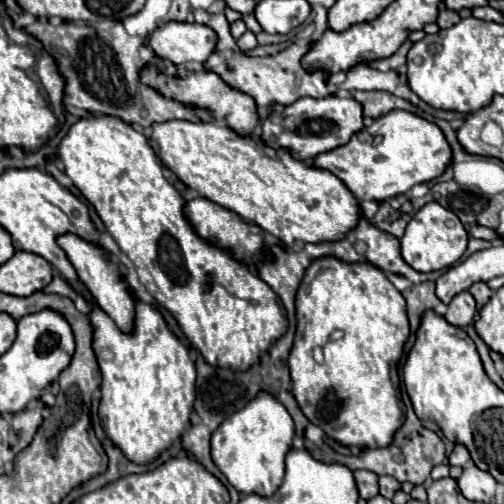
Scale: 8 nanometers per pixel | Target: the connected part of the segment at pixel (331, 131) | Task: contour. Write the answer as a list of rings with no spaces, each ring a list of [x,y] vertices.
[[[326,96],[326,98],[300,98],[294,104],[286,106],[284,112],[272,112],[264,122],[262,140],[270,148],[288,148],[300,160],[312,160],[322,152],[330,152],[340,144],[348,144],[348,140],[364,128],[362,122],[362,104],[354,98]]]

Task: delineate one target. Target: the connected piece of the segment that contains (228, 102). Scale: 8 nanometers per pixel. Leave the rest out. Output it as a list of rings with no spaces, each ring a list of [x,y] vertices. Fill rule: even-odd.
[[[150,62],[144,70],[142,70],[142,82],[154,86],[156,90],[160,90],[164,96],[170,96],[170,98],[176,98],[184,104],[192,104],[192,106],[198,106],[198,108],[204,108],[208,112],[212,112],[214,120],[224,120],[228,122],[228,126],[232,130],[236,130],[238,134],[242,136],[248,136],[254,126],[256,126],[256,120],[258,120],[258,112],[256,112],[256,104],[254,100],[248,96],[248,94],[242,94],[234,88],[230,88],[228,84],[222,82],[220,76],[216,76],[214,72],[190,72],[186,78],[172,78],[172,76],[166,76],[162,72],[158,72],[158,66],[154,62]]]

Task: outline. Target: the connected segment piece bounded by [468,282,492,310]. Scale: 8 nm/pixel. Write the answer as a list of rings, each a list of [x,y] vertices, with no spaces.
[[[476,282],[476,284],[472,284],[472,288],[470,288],[468,292],[474,296],[478,310],[480,310],[480,308],[490,300],[490,296],[492,296],[492,290],[488,288],[486,282]]]

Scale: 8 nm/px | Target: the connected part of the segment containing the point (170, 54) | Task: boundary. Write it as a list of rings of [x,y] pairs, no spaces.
[[[166,22],[148,34],[148,46],[172,62],[204,62],[216,46],[216,32],[202,24]]]

